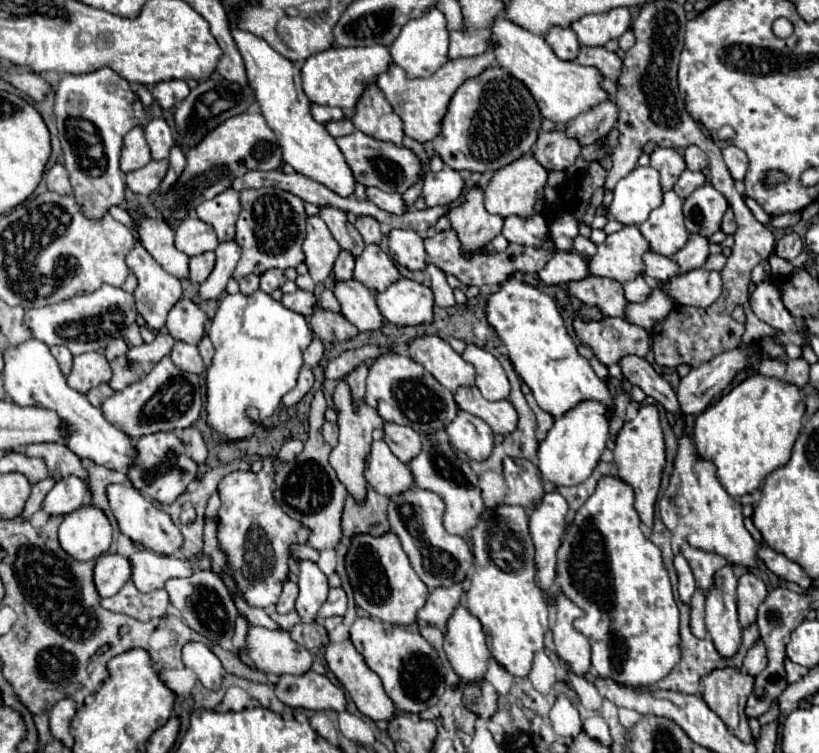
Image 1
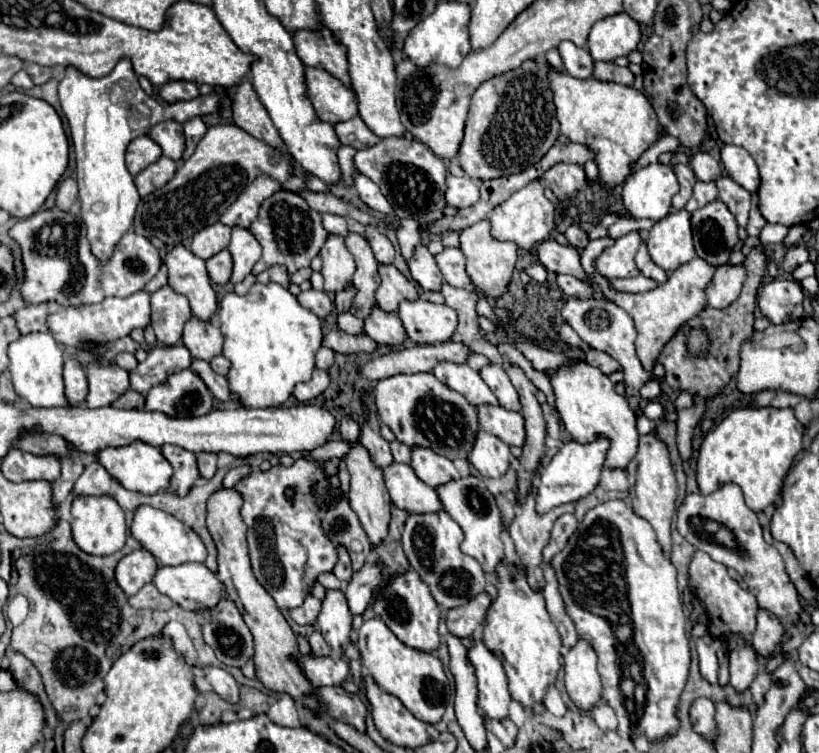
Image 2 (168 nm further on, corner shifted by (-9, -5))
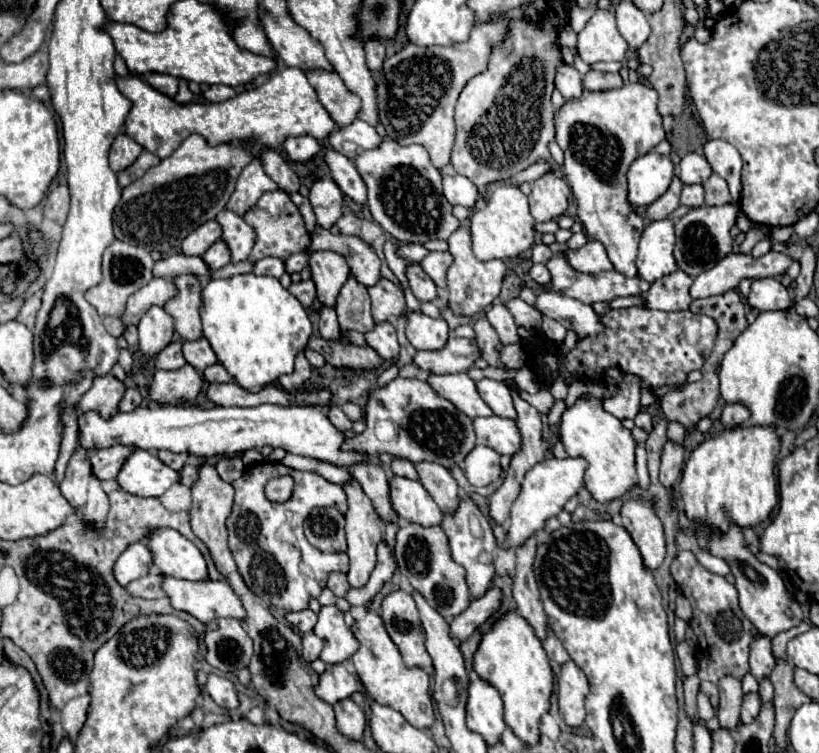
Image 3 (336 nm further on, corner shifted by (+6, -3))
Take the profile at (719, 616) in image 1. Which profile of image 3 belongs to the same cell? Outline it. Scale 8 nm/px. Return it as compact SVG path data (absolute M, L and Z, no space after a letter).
M725 676L719 682L719 710L717 710L717 718L721 728L733 732L739 726L739 710L741 710L741 700L743 700L743 690L741 690L741 682L733 676Z

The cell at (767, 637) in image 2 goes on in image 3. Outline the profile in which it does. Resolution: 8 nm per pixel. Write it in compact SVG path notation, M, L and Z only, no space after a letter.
M759 636L759 638L751 644L749 664L751 664L751 674L755 676L757 682L769 678L771 670L775 668L775 658L773 658L773 654L771 654L771 640L769 640L767 636Z

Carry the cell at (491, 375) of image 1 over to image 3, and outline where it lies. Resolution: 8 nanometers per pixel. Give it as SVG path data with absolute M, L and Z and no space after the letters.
M483 378L483 380L477 382L477 390L479 390L479 396L487 402L487 406L497 416L511 418L511 420L517 418L517 412L513 408L511 392L503 382L497 382L497 380L491 380L491 378Z

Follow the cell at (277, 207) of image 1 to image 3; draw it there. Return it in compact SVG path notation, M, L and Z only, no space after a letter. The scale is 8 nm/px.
M273 190L273 192L265 192L259 202L245 214L245 220L255 228L257 240L255 240L255 248L249 256L249 262L257 262L265 256L277 256L281 260L287 260L291 254L301 252L309 246L309 234L305 230L303 218L297 210L297 206L291 202L291 198L283 192L283 190Z

